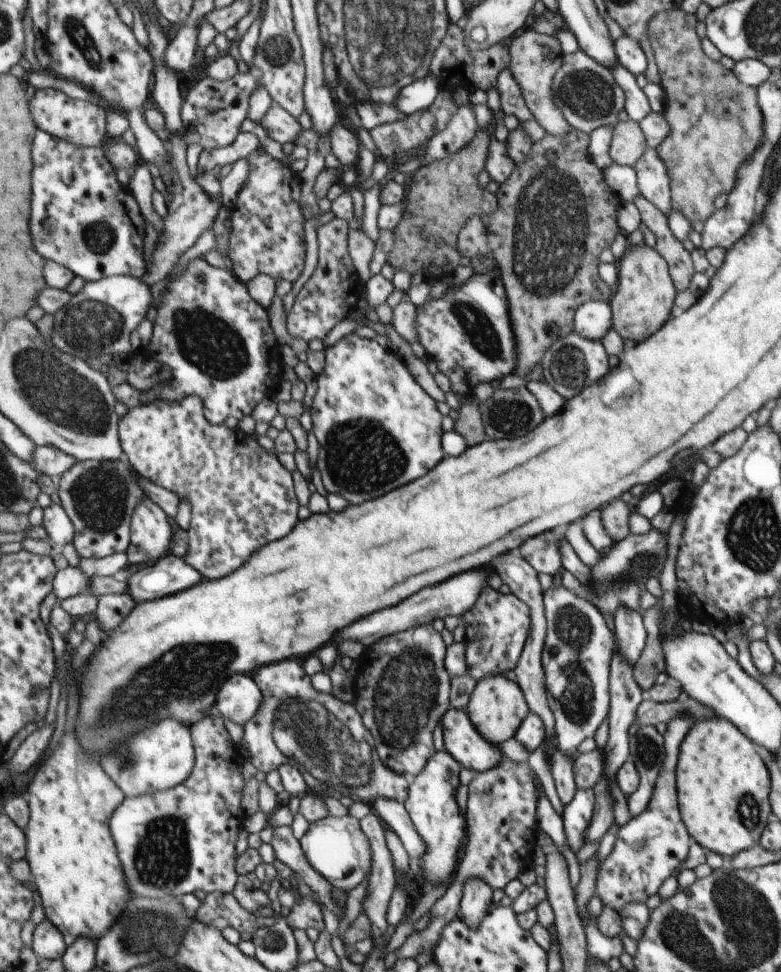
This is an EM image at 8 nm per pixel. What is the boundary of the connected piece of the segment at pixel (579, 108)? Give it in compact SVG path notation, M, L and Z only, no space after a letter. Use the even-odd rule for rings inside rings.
M581 49L572 52L572 54L564 53L562 65L552 78L550 94L552 94L552 102L556 104L571 128L580 130L585 134L589 134L592 130L602 126L614 125L618 121L620 112L625 109L625 92L615 82L611 70L608 70L606 66L602 66L602 64L598 64L594 58L585 54Z

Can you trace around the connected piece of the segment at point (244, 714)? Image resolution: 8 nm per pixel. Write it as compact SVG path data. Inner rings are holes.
M238 674L232 676L219 689L214 709L224 719L232 720L238 725L244 725L256 712L262 702L260 688L256 686L251 676Z

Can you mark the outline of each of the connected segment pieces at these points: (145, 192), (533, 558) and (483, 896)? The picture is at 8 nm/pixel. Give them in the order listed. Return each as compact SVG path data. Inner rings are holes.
M147 163L140 164L134 172L132 178L127 180L129 188L135 193L136 200L139 201L140 208L143 209L144 217L148 223L151 223L152 228L156 230L156 234L162 234L164 228L164 220L156 214L156 208L152 206L152 194L154 193L153 177L148 170Z
M544 532L536 538L530 538L522 548L522 556L534 568L535 572L554 576L561 567L560 540L562 534Z
M472 878L464 884L459 915L470 928L478 928L480 920L488 914L488 908L493 903L492 893L493 889L482 878Z

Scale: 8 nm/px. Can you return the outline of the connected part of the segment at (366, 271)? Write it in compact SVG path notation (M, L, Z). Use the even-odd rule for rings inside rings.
M350 229L347 236L347 248L350 258L352 258L352 264L363 285L373 277L370 272L370 262L373 258L375 242L362 229Z

